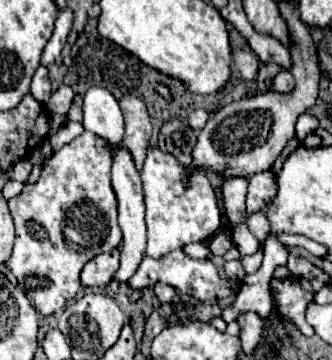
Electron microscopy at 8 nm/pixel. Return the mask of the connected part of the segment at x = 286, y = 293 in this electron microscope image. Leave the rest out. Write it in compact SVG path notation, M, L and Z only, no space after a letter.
M272 278L270 292L272 292L272 300L274 300L274 306L280 312L280 316L294 322L304 336L312 336L314 330L304 318L304 310L308 306L308 302L312 302L312 298L314 298L314 292L312 292L312 286L308 284L308 280Z

